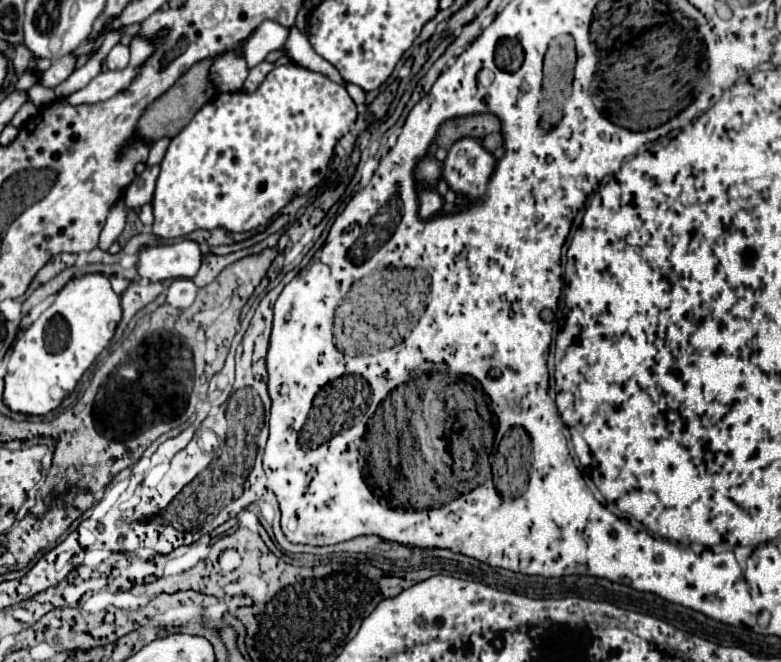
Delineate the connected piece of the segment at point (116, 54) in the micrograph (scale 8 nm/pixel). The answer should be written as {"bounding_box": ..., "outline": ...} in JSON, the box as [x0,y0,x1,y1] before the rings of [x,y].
{"bounding_box":[107,44,129,70],"outline":[[[123,44],[113,46],[113,50],[107,56],[107,68],[109,70],[123,70],[129,64],[129,48]]]}

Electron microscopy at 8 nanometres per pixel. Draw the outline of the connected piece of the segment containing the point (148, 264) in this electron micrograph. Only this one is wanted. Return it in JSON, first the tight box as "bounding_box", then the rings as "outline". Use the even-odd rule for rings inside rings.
{"bounding_box":[137,240,201,282],"outline":[[[173,240],[163,246],[145,248],[139,254],[137,270],[151,282],[193,278],[201,266],[201,250],[193,240]]]}

